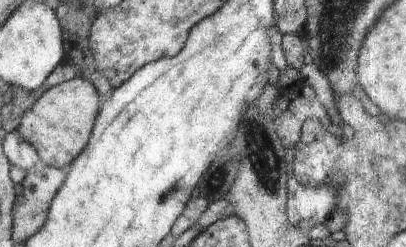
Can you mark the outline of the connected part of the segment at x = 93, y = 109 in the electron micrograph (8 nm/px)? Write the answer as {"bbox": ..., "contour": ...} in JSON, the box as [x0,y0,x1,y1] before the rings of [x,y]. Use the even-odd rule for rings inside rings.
{"bbox":[18,76,104,171],"contour":[[[82,76],[70,79],[49,89],[26,114],[18,131],[39,150],[41,162],[68,171],[91,143],[104,100],[94,81]]]}

